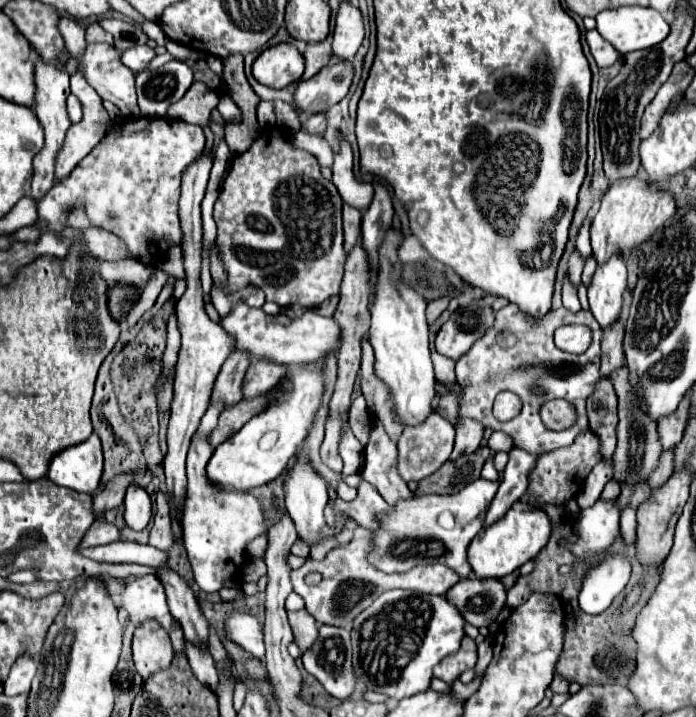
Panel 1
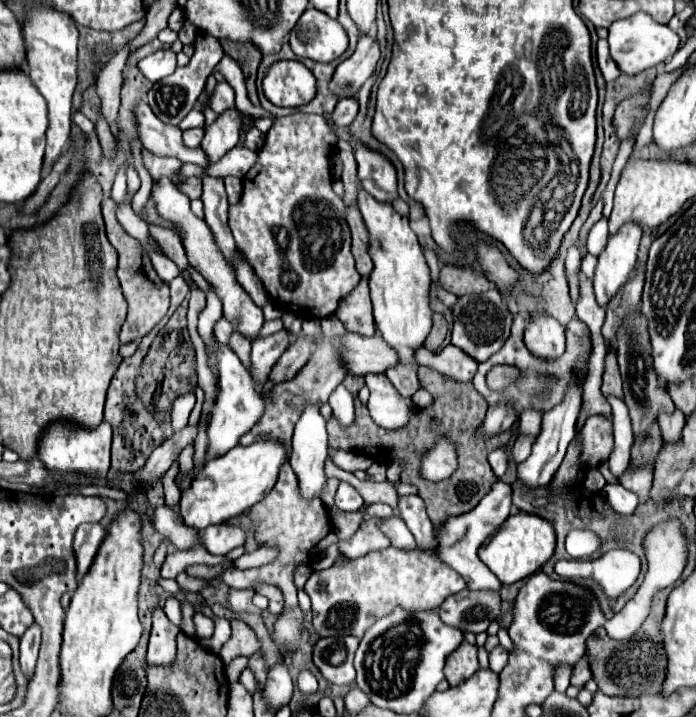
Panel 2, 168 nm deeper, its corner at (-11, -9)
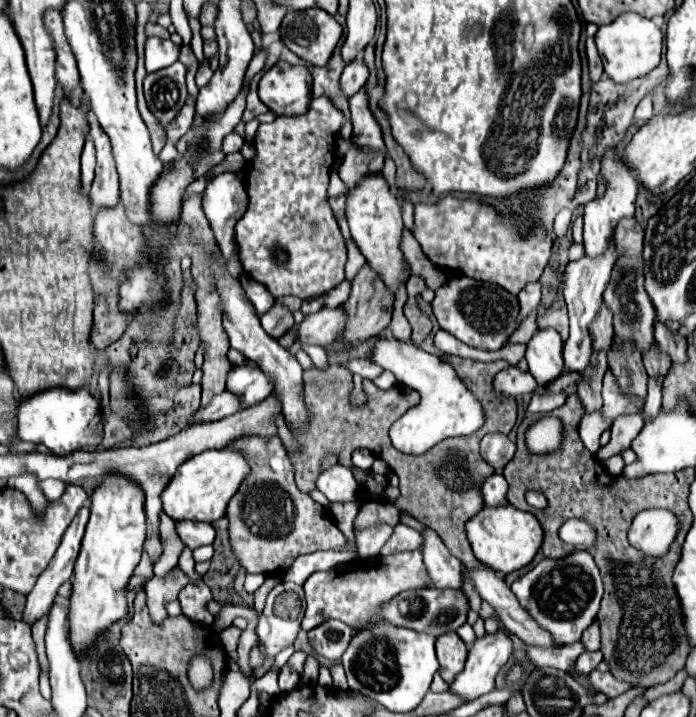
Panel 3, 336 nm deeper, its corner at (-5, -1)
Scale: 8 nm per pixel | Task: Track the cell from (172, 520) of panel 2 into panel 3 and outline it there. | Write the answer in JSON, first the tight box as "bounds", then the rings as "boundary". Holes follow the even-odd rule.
{"bounds":[176,522,214,550],"boundary":[[[182,522],[176,524],[176,532],[190,550],[214,542],[214,528],[208,522]]]}

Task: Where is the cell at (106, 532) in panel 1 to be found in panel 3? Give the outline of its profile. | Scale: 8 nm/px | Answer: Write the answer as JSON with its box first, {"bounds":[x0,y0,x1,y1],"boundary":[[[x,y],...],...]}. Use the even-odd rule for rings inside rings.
{"bounds":[24,506,90,624],"boundary":[[[82,506],[78,510],[78,516],[74,516],[72,524],[68,526],[68,530],[62,536],[62,544],[56,550],[54,560],[50,560],[48,568],[40,574],[36,586],[28,594],[28,602],[26,602],[26,610],[24,610],[24,620],[28,624],[42,618],[50,610],[50,604],[54,602],[58,588],[72,576],[74,562],[80,552],[84,528],[88,524],[88,514],[90,514],[88,506]]]}

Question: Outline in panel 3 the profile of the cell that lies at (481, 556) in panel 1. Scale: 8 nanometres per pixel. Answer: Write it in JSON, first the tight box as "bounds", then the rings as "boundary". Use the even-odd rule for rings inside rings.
{"bounds":[466,504,542,574],"boundary":[[[510,504],[496,508],[484,506],[476,516],[470,518],[470,522],[466,522],[466,536],[470,540],[474,556],[482,564],[502,574],[510,574],[528,566],[542,544],[542,528],[538,520],[530,512],[522,512]]]}

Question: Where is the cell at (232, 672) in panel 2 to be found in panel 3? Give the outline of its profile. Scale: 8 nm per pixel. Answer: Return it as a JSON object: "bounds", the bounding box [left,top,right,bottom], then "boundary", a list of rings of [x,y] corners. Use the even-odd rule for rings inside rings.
{"bounds":[220,626,242,652],"boundary":[[[230,626],[230,628],[226,628],[226,630],[220,632],[220,640],[222,640],[226,652],[234,652],[234,650],[236,650],[236,646],[238,646],[238,638],[240,638],[240,632],[242,632],[242,630],[236,628],[236,626]]]}

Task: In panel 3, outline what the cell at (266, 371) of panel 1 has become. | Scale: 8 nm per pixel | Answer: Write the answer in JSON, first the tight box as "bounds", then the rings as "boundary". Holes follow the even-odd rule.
{"bounds":[292,308,346,354],"boundary":[[[322,308],[320,312],[304,318],[304,322],[300,324],[300,342],[296,342],[292,346],[292,354],[296,354],[300,350],[302,344],[332,344],[344,330],[346,324],[346,312],[342,312],[344,308]]]}

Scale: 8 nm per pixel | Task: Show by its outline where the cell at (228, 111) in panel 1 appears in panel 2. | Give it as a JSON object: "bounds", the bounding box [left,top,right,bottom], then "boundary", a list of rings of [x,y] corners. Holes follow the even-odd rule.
{"bounds":[210,82,236,114],"boundary":[[[220,82],[220,84],[216,86],[216,90],[214,90],[214,96],[212,96],[212,100],[210,100],[210,106],[212,106],[212,110],[218,112],[218,114],[236,108],[236,104],[234,104],[234,90],[232,90],[226,82]]]}

